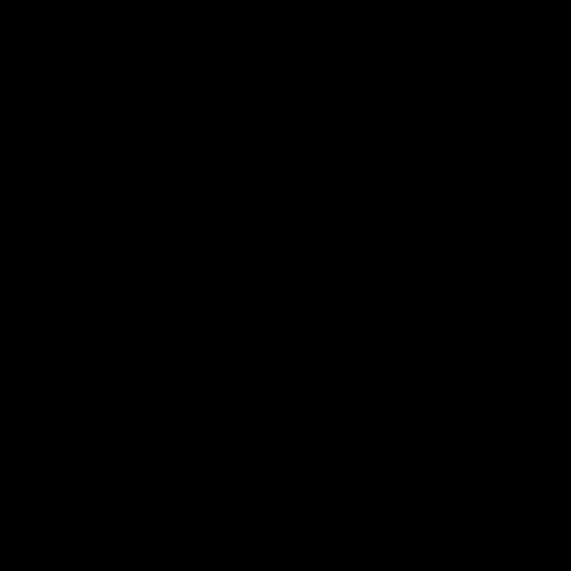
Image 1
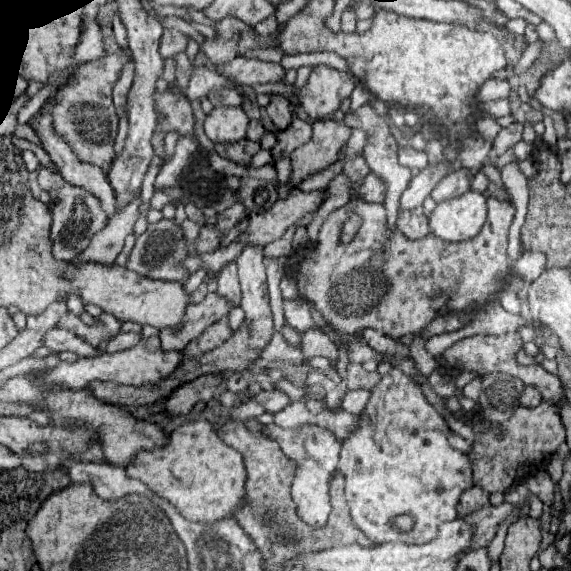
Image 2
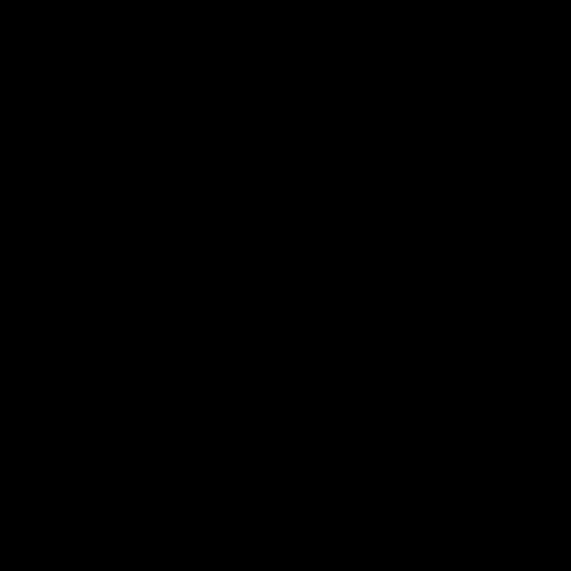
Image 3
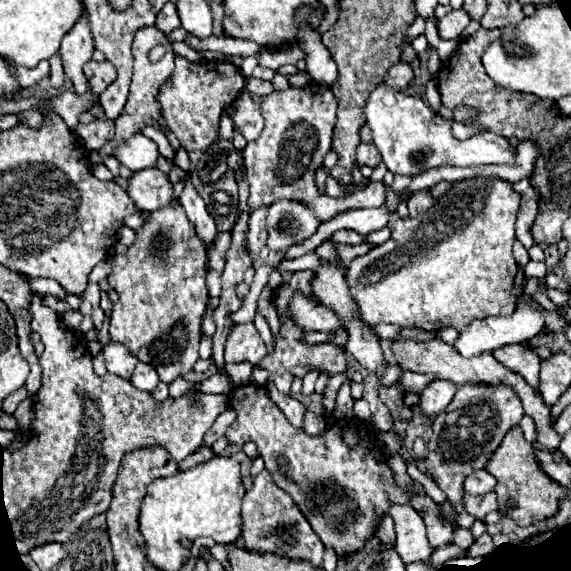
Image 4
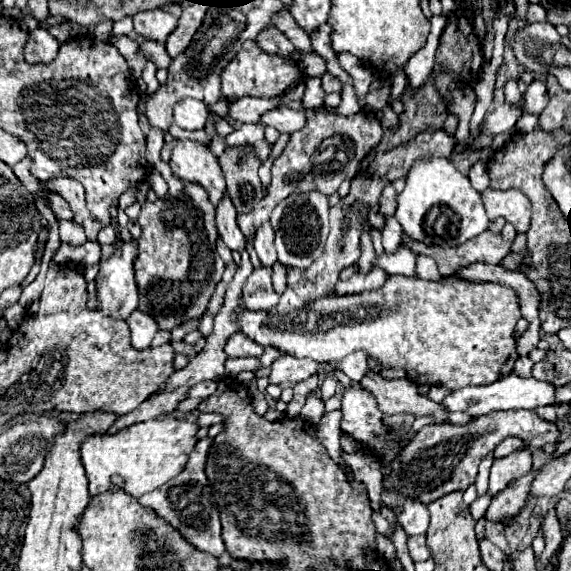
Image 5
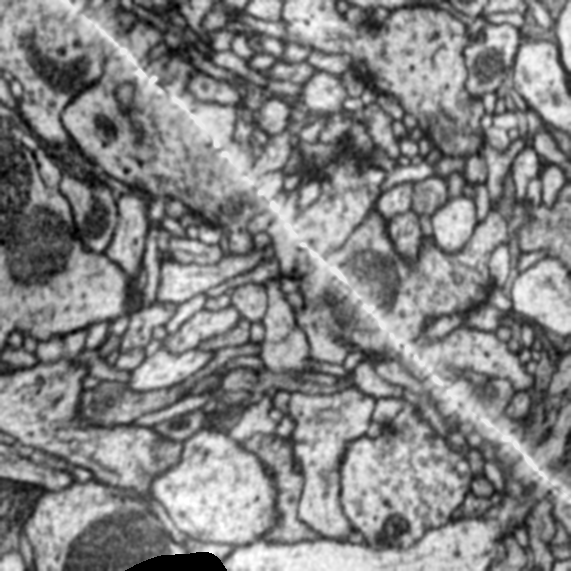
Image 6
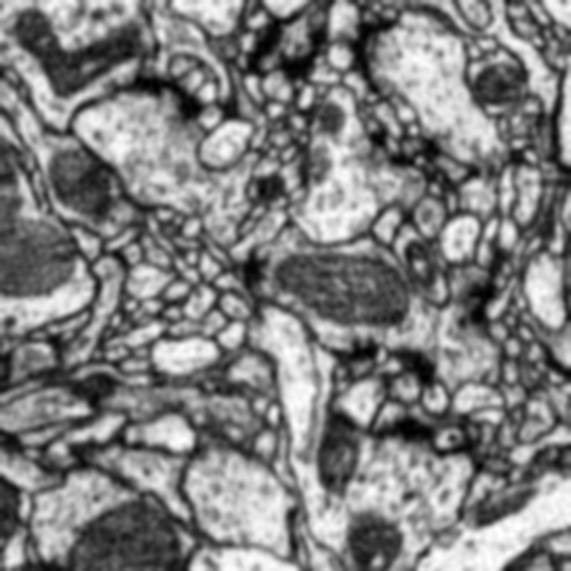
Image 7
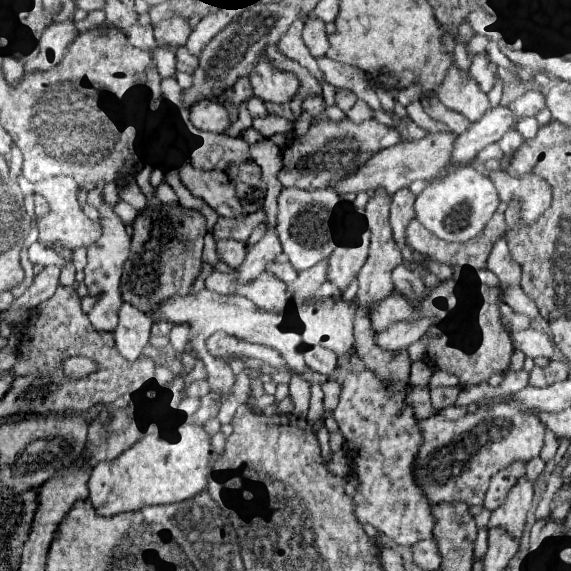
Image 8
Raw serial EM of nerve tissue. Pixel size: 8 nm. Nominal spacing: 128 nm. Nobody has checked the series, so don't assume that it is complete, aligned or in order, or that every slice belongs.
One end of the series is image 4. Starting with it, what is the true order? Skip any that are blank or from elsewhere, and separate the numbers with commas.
4, 5, 8, 2, 6, 7

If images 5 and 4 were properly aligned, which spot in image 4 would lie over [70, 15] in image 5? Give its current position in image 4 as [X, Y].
[3, 96]

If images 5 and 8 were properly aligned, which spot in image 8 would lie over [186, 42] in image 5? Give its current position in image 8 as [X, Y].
[204, 44]

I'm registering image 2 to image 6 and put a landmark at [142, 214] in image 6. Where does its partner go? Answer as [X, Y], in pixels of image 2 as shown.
[132, 210]

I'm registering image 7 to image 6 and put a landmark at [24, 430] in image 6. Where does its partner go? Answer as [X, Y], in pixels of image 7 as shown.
[21, 416]

